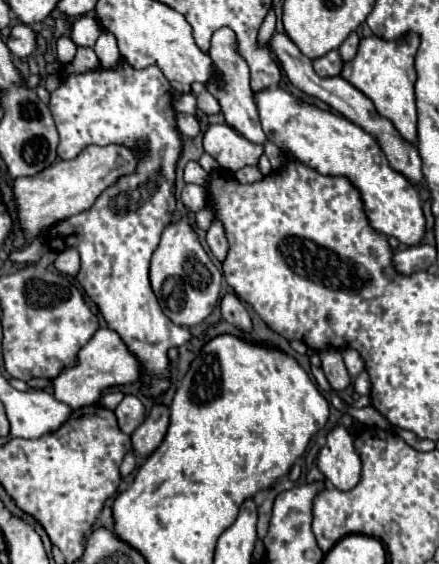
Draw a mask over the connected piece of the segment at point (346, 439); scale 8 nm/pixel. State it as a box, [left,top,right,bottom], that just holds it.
[318,426,360,490]

